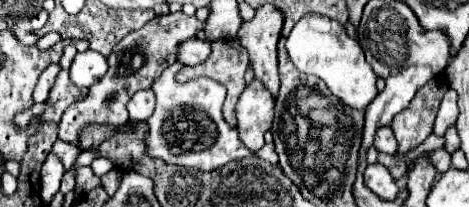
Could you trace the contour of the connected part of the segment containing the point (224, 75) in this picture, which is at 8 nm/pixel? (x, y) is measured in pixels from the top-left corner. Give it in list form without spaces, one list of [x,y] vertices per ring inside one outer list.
[[[215,40],[211,44],[211,54],[209,58],[195,66],[195,68],[181,68],[181,72],[177,74],[177,80],[185,82],[191,80],[193,76],[209,76],[213,80],[219,80],[225,88],[227,88],[227,100],[223,106],[223,118],[227,124],[235,126],[235,104],[245,88],[245,80],[243,74],[249,66],[249,58],[245,48],[235,48],[231,46],[227,40]]]

